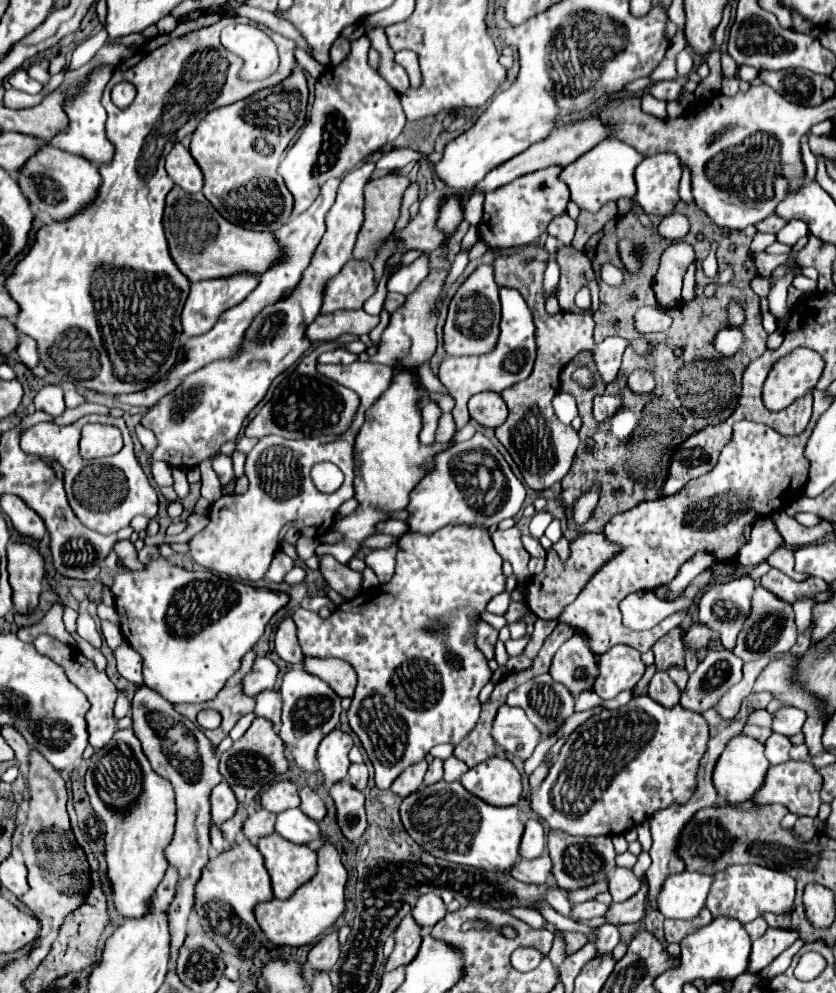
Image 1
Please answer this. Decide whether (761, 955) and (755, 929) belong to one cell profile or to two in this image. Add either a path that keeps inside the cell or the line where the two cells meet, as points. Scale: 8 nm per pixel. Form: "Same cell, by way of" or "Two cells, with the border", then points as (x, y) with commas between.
Two cells, with the border (752, 942), (762, 937), (769, 927)

